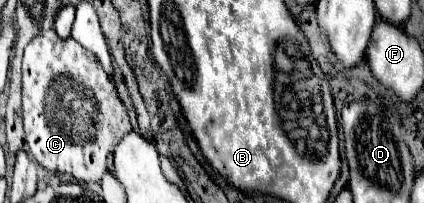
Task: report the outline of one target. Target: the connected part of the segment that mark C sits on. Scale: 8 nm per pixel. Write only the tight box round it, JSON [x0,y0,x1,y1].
[22,31,132,183]

